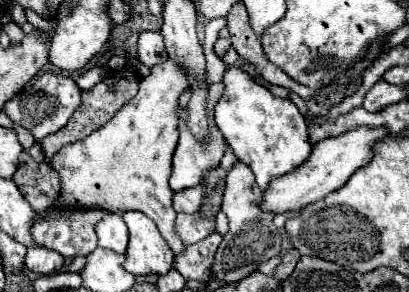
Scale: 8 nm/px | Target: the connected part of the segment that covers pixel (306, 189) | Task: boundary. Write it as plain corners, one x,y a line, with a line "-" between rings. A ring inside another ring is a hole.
356,128
352,132
346,132
346,134
340,134
334,138
326,138
322,142
314,144
308,160
302,166
298,166
290,174
284,174
280,178
272,178
268,190
262,196
260,208
264,212
284,214
290,210
300,210
306,204
312,204
316,200
326,198
330,192
342,188
346,184
346,180
358,168
364,168
370,162
372,146
386,136
390,136
390,134
382,128

